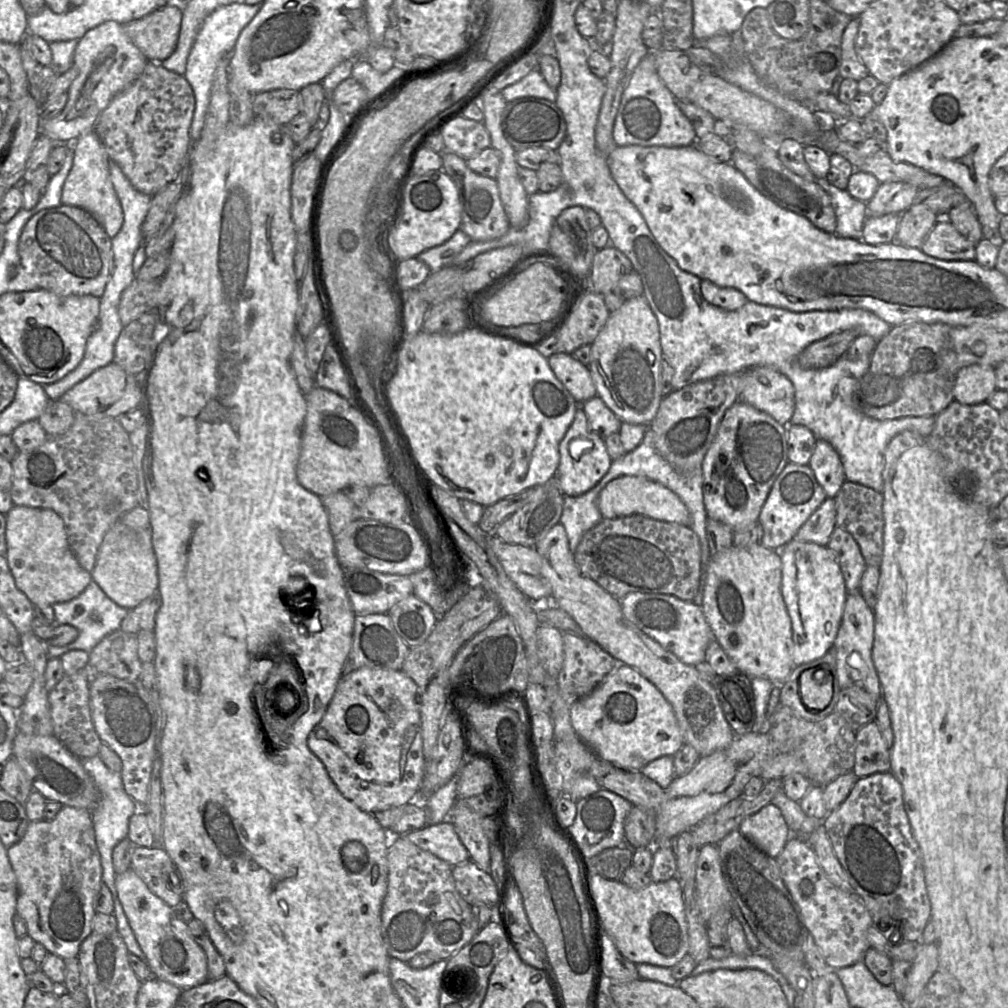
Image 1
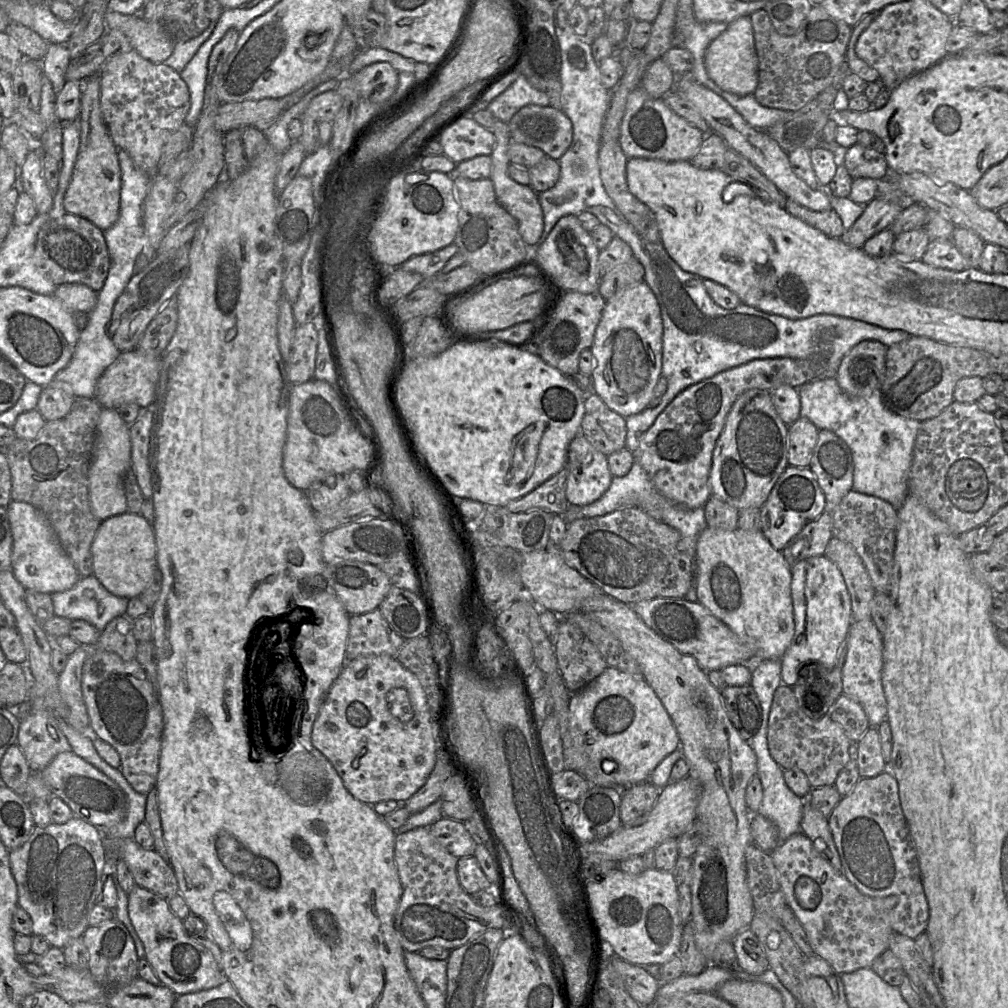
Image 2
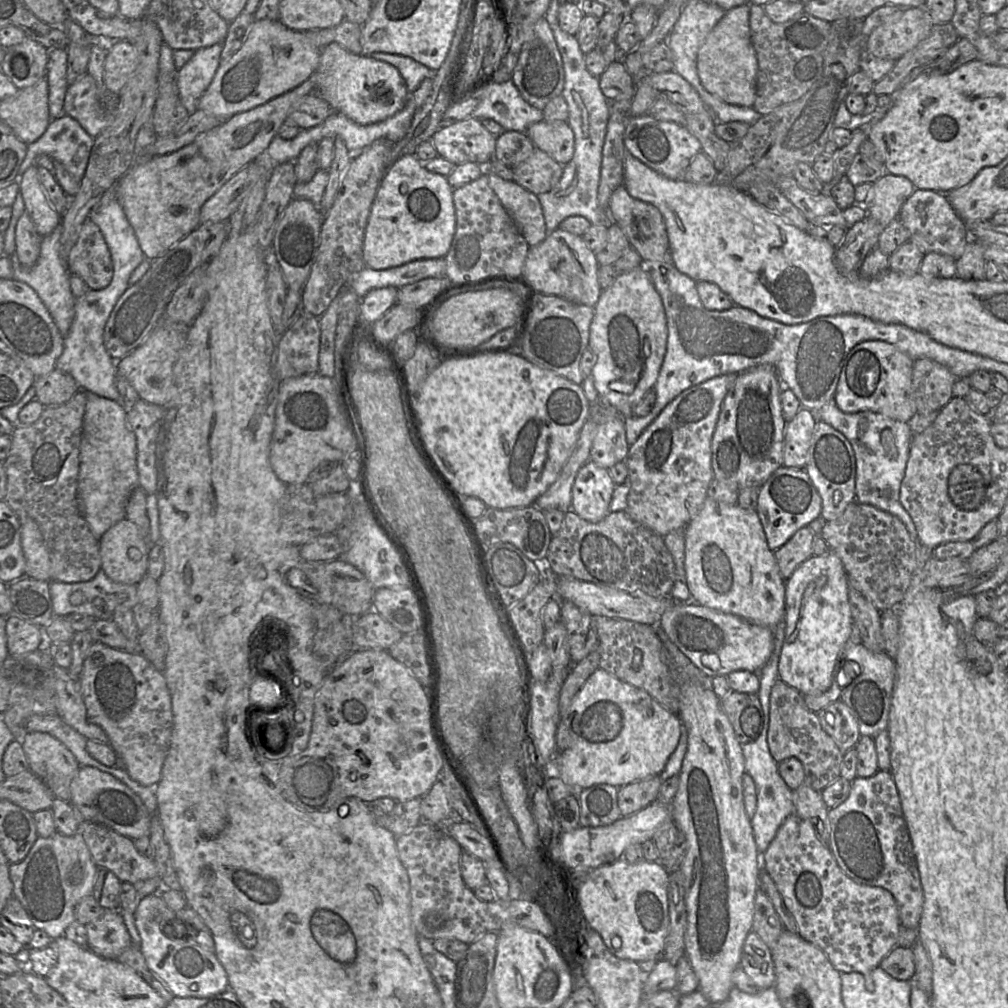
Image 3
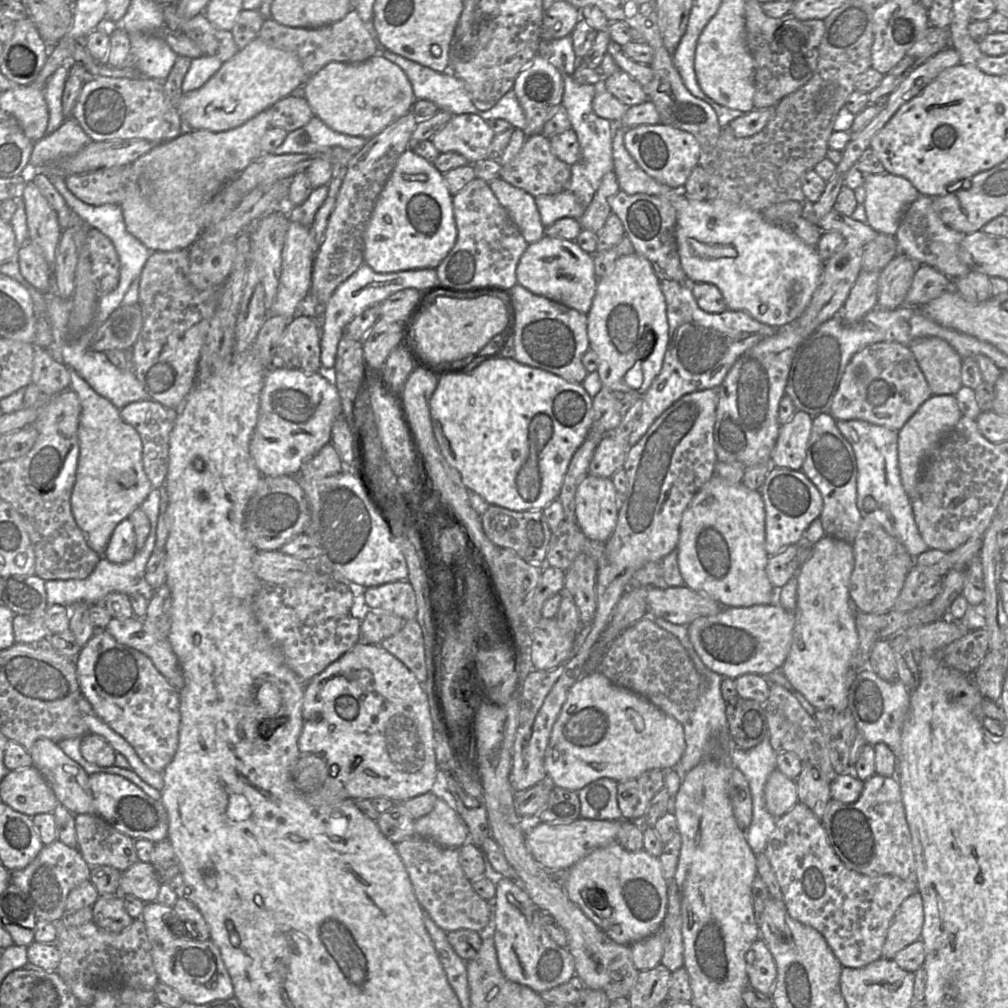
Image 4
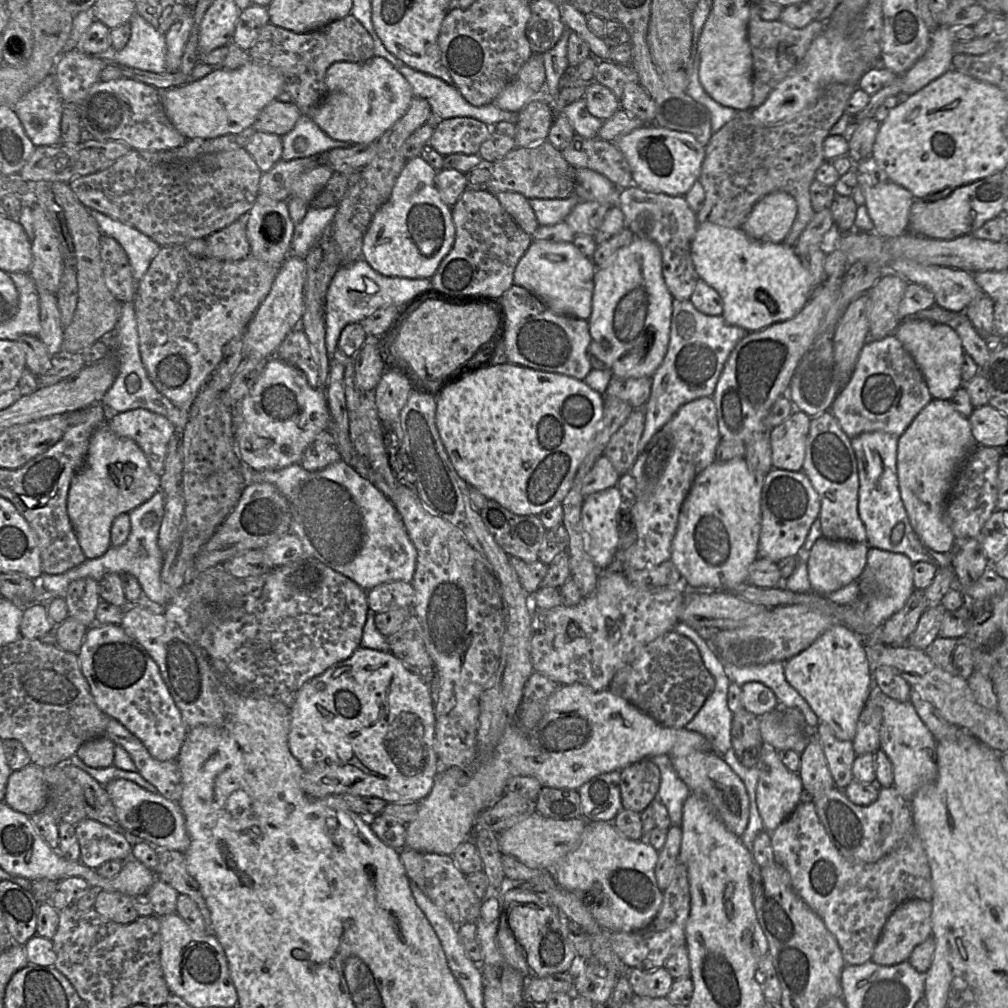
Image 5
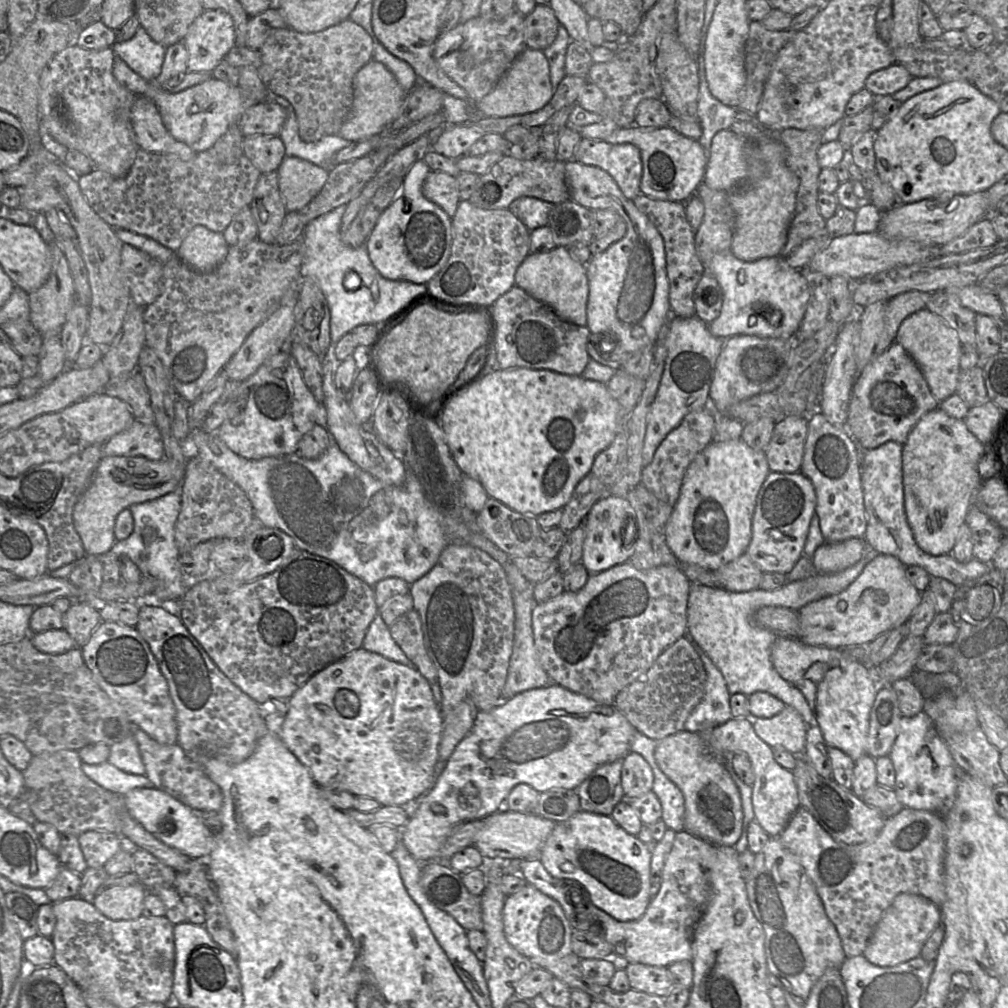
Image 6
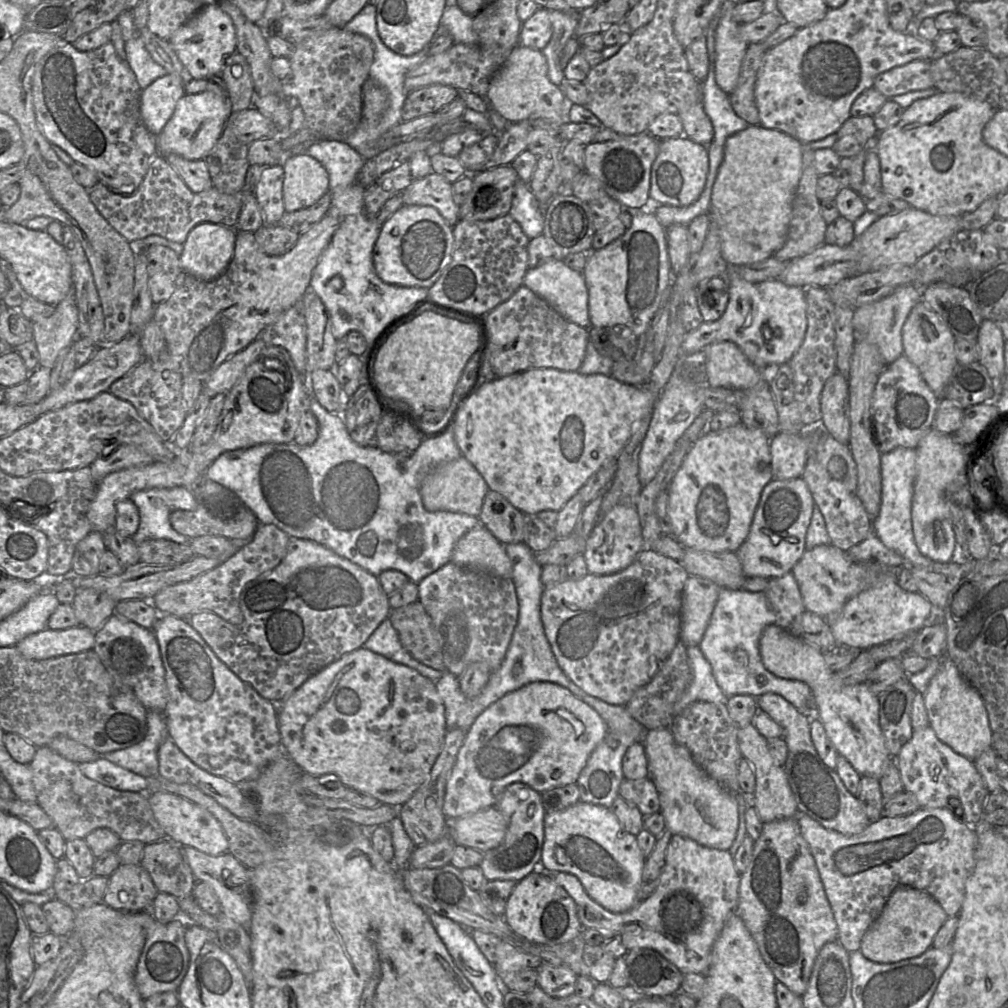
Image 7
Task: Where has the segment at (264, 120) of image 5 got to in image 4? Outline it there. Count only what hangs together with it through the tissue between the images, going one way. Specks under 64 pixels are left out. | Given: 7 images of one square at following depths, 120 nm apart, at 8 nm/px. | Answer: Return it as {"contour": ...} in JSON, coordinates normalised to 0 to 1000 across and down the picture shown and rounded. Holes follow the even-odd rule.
{"contour":[[[301,85],[268,107],[269,126],[280,127],[286,132],[305,124],[312,116],[309,106],[301,96]]]}

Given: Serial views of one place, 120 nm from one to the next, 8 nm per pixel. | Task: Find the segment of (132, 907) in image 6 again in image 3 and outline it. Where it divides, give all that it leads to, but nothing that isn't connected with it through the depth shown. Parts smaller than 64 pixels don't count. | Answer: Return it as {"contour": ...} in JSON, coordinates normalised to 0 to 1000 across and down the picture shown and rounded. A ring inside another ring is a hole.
{"contour":[[[104,903],[97,912],[89,915],[85,920],[87,940],[101,950],[115,952],[131,938],[118,903]]]}

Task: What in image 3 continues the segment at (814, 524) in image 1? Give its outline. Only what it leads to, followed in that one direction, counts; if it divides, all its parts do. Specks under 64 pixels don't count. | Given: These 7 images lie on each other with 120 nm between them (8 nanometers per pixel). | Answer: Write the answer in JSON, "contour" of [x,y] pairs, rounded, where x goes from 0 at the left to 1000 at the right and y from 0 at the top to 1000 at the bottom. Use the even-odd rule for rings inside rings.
{"contour":[[[803,522],[797,523],[768,548],[774,568],[780,576],[793,561],[807,552],[809,533]]]}

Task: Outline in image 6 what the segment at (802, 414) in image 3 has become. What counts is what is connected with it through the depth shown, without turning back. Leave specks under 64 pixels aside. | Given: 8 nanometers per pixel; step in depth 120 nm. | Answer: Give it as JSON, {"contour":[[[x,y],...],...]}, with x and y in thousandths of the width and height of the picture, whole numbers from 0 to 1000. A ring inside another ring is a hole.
{"contour":[[[782,412],[770,418],[766,435],[759,447],[763,465],[775,469],[793,468],[801,430],[800,413]]]}

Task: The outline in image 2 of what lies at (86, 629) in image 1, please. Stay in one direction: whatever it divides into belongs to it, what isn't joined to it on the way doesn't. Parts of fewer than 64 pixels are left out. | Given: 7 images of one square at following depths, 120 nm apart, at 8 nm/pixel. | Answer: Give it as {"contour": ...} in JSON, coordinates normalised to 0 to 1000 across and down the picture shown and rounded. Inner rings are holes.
{"contour":[[[93,571],[79,572],[68,585],[51,589],[54,610],[83,615],[101,627],[107,618],[125,609],[128,594],[110,589]]]}

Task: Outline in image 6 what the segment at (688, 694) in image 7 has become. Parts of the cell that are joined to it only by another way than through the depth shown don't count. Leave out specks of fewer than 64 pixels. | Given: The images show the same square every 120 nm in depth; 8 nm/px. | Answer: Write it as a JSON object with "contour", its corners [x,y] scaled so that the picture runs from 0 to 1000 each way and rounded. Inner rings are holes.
{"contour":[[[685,627],[680,631],[693,649],[700,669],[699,688],[679,718],[679,724],[693,727],[720,717],[725,711],[724,688],[715,666],[691,638]]]}

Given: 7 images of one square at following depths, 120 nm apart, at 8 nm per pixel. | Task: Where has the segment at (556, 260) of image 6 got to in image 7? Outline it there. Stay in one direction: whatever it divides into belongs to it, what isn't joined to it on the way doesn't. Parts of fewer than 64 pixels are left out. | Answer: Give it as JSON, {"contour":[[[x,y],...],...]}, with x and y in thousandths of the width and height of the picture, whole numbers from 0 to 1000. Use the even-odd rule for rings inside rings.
{"contour":[[[547,256],[531,266],[524,266],[518,283],[541,298],[553,311],[563,318],[584,326],[583,289],[576,270],[564,266],[558,258]]]}

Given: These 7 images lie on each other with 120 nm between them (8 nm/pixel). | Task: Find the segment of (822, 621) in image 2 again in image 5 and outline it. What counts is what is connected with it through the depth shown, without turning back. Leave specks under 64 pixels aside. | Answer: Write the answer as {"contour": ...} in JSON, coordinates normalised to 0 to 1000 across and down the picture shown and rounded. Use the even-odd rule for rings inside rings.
{"contour":[[[818,532],[813,534],[799,550],[806,586],[820,590],[850,575],[859,561],[862,545],[860,538],[824,536]],[[829,619],[801,644],[780,656],[778,668],[783,679],[812,710],[813,716],[820,717],[830,733],[847,734],[851,713],[867,680],[855,633],[839,620]]]}

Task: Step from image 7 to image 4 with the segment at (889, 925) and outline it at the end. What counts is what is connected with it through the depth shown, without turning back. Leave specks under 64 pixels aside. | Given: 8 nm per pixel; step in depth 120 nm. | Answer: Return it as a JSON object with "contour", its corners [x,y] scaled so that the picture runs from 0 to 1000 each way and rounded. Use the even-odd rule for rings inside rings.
{"contour":[[[913,886],[902,889],[892,900],[882,920],[875,950],[886,952],[899,939],[915,934],[917,899]]]}

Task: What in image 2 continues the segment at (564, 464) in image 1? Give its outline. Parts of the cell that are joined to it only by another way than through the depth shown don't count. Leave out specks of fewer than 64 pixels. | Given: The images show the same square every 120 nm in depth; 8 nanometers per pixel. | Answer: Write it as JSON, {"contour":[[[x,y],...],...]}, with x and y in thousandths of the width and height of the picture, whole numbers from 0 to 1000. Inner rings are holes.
{"contour":[[[574,430],[564,440],[562,494],[567,501],[583,501],[593,496],[604,484],[608,471],[602,452],[593,447]]]}

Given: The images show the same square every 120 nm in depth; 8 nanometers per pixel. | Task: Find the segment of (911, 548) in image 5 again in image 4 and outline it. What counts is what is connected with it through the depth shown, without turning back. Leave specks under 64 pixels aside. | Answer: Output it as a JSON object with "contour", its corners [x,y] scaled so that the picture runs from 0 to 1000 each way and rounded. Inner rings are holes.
{"contour":[[[831,417],[829,423],[843,439],[850,459],[850,503],[855,516],[871,519],[906,553],[922,546],[909,521],[904,498],[893,475],[891,429],[855,417]]]}

